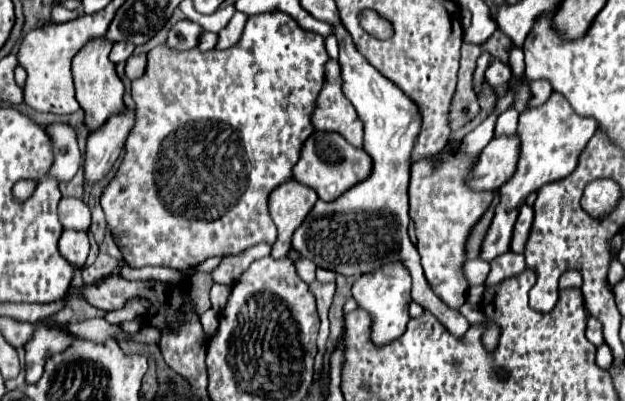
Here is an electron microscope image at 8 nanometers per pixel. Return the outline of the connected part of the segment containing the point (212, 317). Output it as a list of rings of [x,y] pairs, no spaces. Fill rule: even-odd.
[[[208,310],[200,316],[200,322],[202,322],[202,330],[204,330],[204,338],[206,342],[216,334],[216,328],[218,328],[218,314],[214,310]]]

